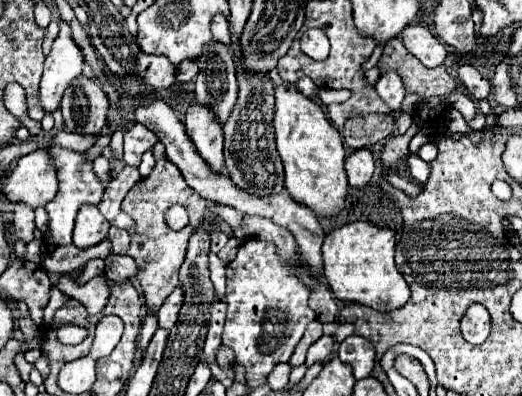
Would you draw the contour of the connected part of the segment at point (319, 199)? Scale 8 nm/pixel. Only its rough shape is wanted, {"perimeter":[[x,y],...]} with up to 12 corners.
{"perimeter":[[277,86],[285,190],[317,216],[347,198],[341,134],[323,108]]}

